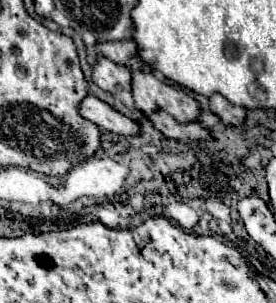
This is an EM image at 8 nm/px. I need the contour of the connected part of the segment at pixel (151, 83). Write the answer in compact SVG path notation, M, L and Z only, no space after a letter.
M133 72L133 98L145 114L163 110L181 124L199 122L201 118L201 106L193 96L165 84L153 72Z

